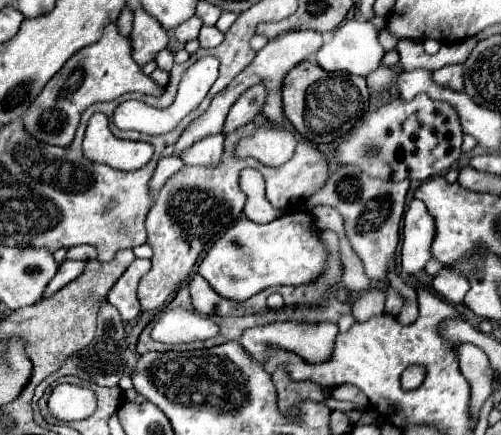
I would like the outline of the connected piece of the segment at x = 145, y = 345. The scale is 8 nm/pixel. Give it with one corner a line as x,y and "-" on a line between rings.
146,327
146,329
142,331
142,335
138,337
136,351
142,355
142,353
148,353
148,351
170,351
170,347
152,341
152,337
150,337
150,327

